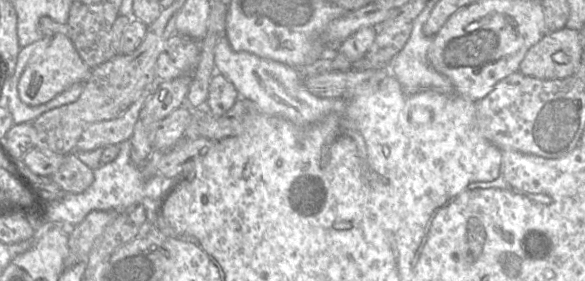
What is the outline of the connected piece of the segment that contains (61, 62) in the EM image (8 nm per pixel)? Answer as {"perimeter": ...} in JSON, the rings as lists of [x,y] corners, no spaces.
{"perimeter":[[[57,34],[48,38],[47,47],[28,62],[18,82],[19,97],[29,106],[42,105],[73,84],[86,82],[93,69],[84,63],[68,36]]]}

